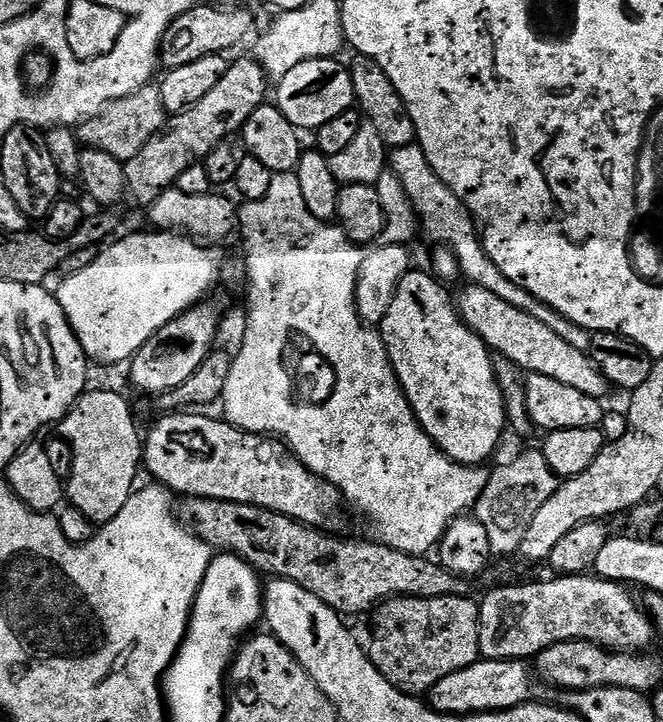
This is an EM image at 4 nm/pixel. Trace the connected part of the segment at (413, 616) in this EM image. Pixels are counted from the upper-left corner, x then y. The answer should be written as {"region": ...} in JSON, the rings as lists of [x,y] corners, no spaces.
{"region":[[[396,596],[393,600],[386,600],[383,604],[375,609],[374,617],[376,621],[372,624],[372,632],[376,635],[376,644],[380,648],[371,649],[370,655],[376,664],[377,670],[386,677],[390,683],[401,688],[409,694],[428,694],[431,693],[432,687],[438,682],[442,682],[442,678],[446,678],[446,674],[454,674],[458,670],[462,670],[466,666],[476,663],[481,659],[480,655],[480,605],[474,599],[468,596],[443,596],[442,598],[422,598],[421,596]]]}

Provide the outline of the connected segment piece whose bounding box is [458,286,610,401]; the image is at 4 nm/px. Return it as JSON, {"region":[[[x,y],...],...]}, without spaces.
{"region":[[[467,287],[461,290],[460,296],[458,292],[459,314],[466,327],[474,334],[478,334],[478,338],[482,338],[484,345],[495,355],[510,358],[510,362],[518,362],[518,366],[525,374],[554,378],[554,382],[562,382],[590,398],[598,401],[605,399],[604,395],[610,391],[609,382],[600,373],[588,352],[578,350],[578,346],[570,346],[570,342],[566,342],[566,338],[558,338],[558,334],[554,334],[554,330],[550,330],[550,326],[538,322],[538,318],[534,318],[534,314],[526,314],[526,310],[518,310],[518,306],[510,306],[510,302],[502,302],[502,298],[498,298],[498,294],[490,294],[490,290],[485,288]]]}

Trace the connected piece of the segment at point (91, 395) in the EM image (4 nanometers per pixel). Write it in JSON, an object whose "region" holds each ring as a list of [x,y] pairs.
{"region":[[[85,391],[73,404],[58,425],[60,436],[72,447],[72,477],[66,480],[66,500],[95,526],[109,524],[118,514],[122,514],[122,506],[130,499],[137,487],[136,475],[142,472],[142,432],[136,429],[136,420],[132,417],[132,408],[124,396],[116,392]]]}

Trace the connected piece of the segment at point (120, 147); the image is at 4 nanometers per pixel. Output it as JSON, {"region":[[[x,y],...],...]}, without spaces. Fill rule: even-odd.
{"region":[[[156,86],[140,88],[121,100],[110,102],[104,111],[85,120],[78,128],[78,139],[84,148],[111,154],[115,160],[128,161],[154,138],[166,123],[166,113],[160,101],[160,89]]]}

